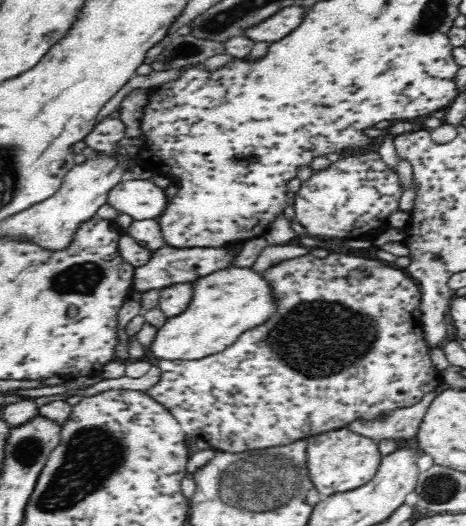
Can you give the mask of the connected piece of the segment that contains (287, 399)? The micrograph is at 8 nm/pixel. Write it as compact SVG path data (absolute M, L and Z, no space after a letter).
M308 253L294 259L281 261L280 265L273 265L264 273L264 279L274 287L273 295L275 295L278 304L277 312L264 325L245 331L230 347L218 353L212 353L208 357L202 357L202 359L172 361L158 359L153 361L155 365L160 367L162 375L160 383L148 390L147 394L170 410L187 435L204 438L212 445L214 451L242 453L242 451L250 451L250 449L288 445L296 440L330 431L330 429L347 426L348 423L352 423L356 419L374 419L376 415L386 415L394 409L416 405L426 393L436 389L444 381L442 374L434 368L432 360L430 360L429 347L424 340L420 288L405 269L386 265L380 259L373 260L352 254L334 253L328 254L328 257L324 259L318 259Z

